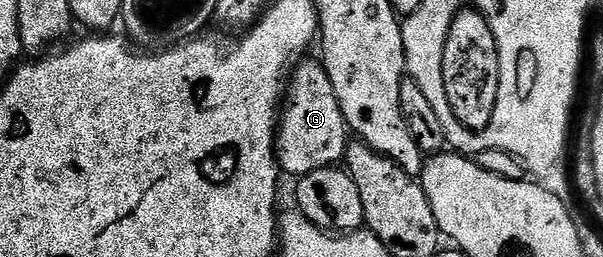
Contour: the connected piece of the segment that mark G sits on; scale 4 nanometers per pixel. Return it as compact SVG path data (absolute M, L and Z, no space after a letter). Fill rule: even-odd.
M301 58L291 68L278 120L276 162L285 176L299 177L337 166L347 153L350 142L348 122L338 105L338 97L334 97L334 85L324 64L308 58Z

